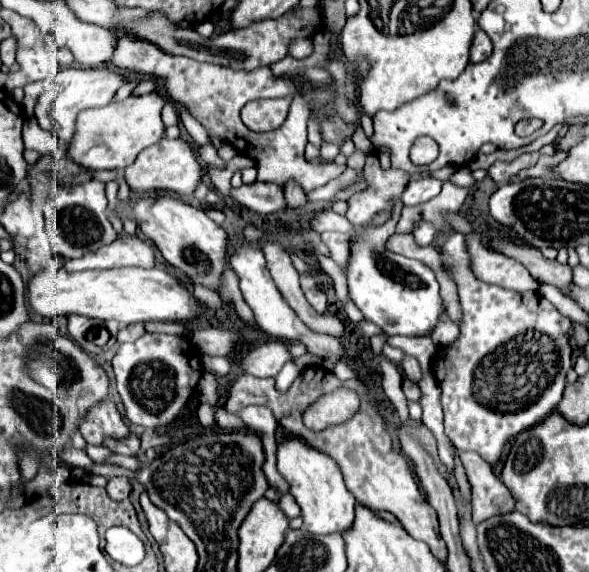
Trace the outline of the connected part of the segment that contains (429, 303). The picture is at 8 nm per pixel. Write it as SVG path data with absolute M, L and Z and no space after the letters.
M400 205L396 207L392 221L388 221L386 225L376 229L356 227L350 263L344 271L348 277L348 293L356 307L362 311L364 319L376 323L380 329L384 329L386 335L426 337L436 329L444 311L444 303L440 297L438 281L432 275L432 269L428 269L428 265L418 265L418 261L414 259L386 251L384 243L394 233L398 217Z

